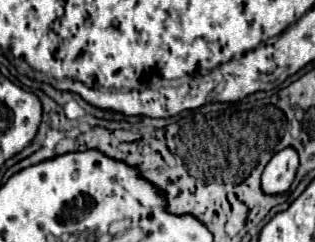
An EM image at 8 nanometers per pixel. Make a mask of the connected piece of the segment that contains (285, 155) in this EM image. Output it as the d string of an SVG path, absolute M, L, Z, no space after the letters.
M283 148L281 152L277 152L265 166L261 178L263 192L267 194L285 192L295 178L297 166L299 166L299 154L295 152L295 148Z

